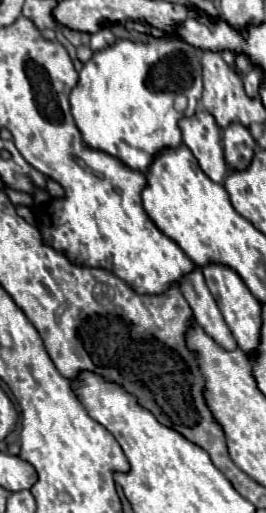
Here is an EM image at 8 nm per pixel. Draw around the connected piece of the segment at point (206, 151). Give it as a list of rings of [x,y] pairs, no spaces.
[[[198,109],[194,113],[194,117],[180,119],[180,131],[182,131],[182,143],[198,159],[200,169],[214,183],[222,183],[228,167],[224,163],[224,153],[218,143],[220,129],[218,129],[214,117],[208,111]]]

